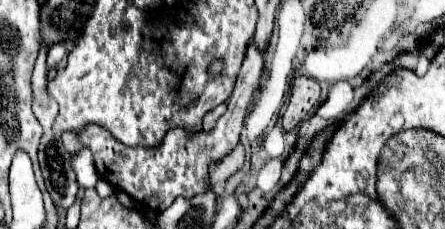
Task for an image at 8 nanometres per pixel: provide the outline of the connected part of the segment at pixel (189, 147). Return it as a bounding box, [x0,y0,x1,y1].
[62,40,264,212]

